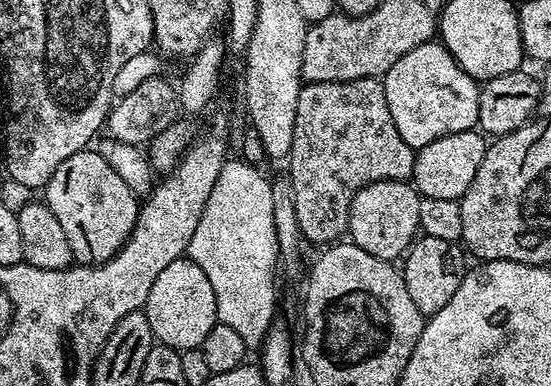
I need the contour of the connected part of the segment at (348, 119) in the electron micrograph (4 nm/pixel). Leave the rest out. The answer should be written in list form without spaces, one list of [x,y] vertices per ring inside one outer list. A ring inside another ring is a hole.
[[[379,78],[375,79],[351,79],[341,83],[310,83],[305,82],[298,93],[298,113],[294,117],[294,141],[292,142],[292,153],[287,160],[286,174],[294,187],[294,210],[297,213],[297,225],[301,236],[312,243],[319,245],[331,245],[341,238],[348,230],[348,214],[350,205],[358,193],[366,185],[374,181],[390,181],[391,179],[407,180],[414,169],[416,151],[402,141],[402,133],[398,133],[398,128],[394,125],[394,117],[390,117],[390,105],[386,105],[386,93],[384,84]]]

